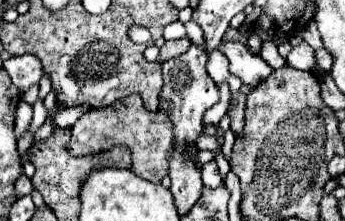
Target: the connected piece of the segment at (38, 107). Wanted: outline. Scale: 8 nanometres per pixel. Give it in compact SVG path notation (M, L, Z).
M42 100L36 101L33 105L33 118L29 126L28 131L30 133L36 133L39 127L43 125L47 117L46 109Z

